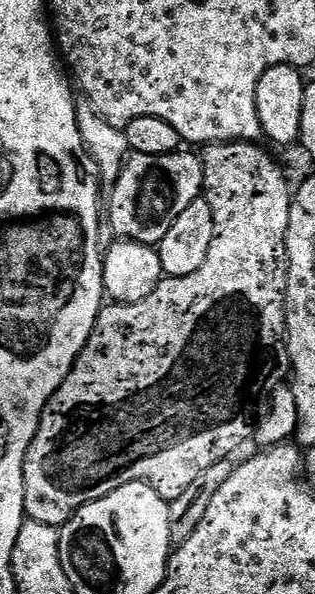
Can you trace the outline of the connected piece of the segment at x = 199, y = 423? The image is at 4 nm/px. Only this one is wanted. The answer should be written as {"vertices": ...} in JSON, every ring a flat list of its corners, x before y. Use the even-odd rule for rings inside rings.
{"vertices":[[247,141,245,143,211,143,203,146,200,151,202,161,202,189,204,197,208,201,208,205,212,209,212,221,214,222,214,236,212,237,212,245,208,245,208,257,204,257,204,265,200,265,200,269,196,269,196,273,188,273,188,277,163,277,156,285,156,289,152,289,152,293,148,293,148,297,144,297,144,301,136,301,135,303,116,303,111,302,109,305,103,306,102,312,98,314,96,325,92,329,92,333,88,337,88,341,84,345,84,349,80,353,80,357,72,365,72,369,68,373,68,377,60,385,60,389,56,389,54,396,48,401,48,405,42,410,42,420,38,426,36,437,31,441,30,447,26,451,26,460,24,461,24,509,26,510,26,519,29,521,40,521,40,525,52,525,61,529,65,523,72,518,77,511,86,503,96,501,100,497,104,497,108,493,112,493,116,489,120,489,129,483,146,483,159,495,160,498,167,501,180,497,180,493,184,493,188,485,196,480,200,474,208,469,212,469,212,465,216,465,221,459,230,459,233,451,237,447,242,447,247,442,253,440,254,432,258,426,259,419,262,418,267,407,270,406,270,398,276,388,283,386,287,382,288,376,291,374,291,365,289,359,289,349,286,347,286,234,288,233,288,213,290,212,290,200,292,198,292,187,286,184,286,175,282,172,282,167,265,151,264,148,258,147,257,142]]}

